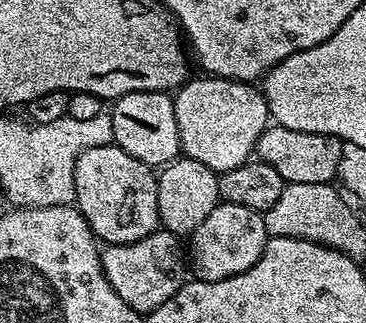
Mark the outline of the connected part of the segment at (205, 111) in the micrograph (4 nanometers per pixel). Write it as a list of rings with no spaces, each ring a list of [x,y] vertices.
[[[190,77],[172,95],[181,154],[191,160],[199,160],[199,164],[207,164],[207,168],[211,168],[214,174],[220,176],[250,161],[260,134],[270,125],[269,105],[264,93],[256,85],[237,82],[233,78],[200,77]]]

